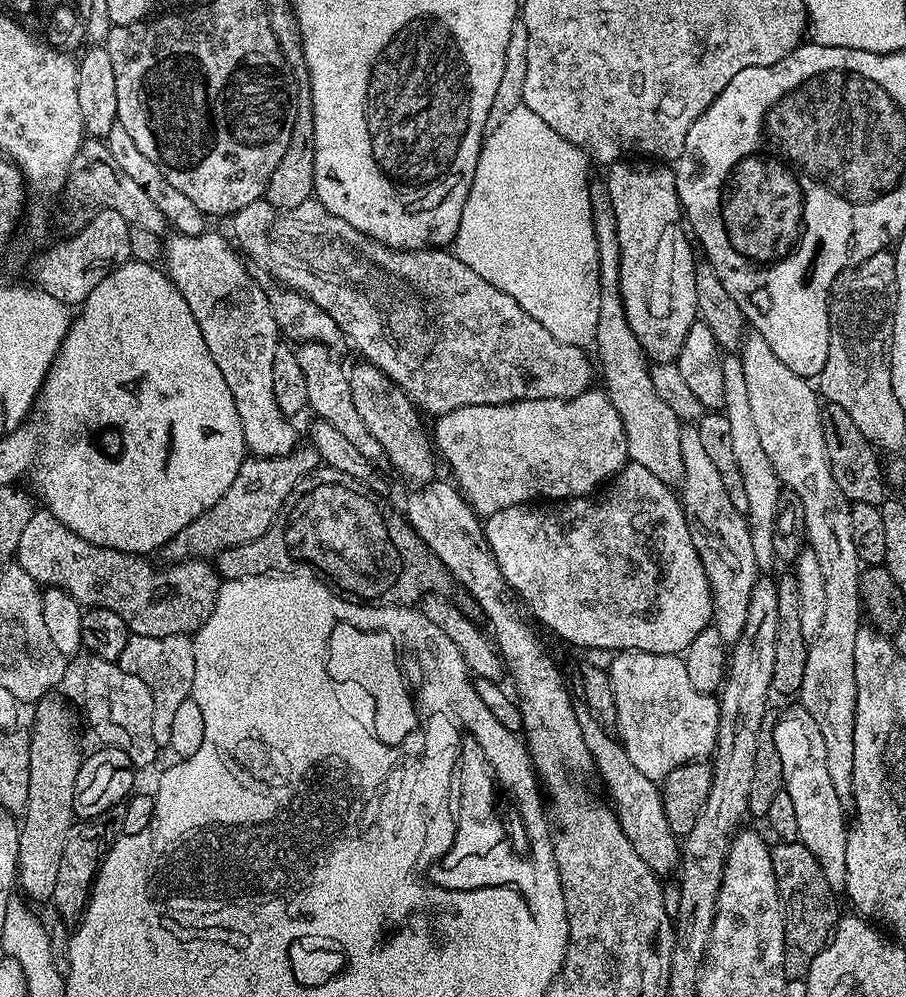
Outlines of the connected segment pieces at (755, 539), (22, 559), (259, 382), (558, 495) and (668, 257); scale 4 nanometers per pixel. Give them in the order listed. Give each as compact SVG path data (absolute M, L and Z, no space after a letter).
M728 354L722 359L722 379L724 385L724 407L726 422L730 422L730 443L734 449L734 458L738 461L738 470L742 470L742 486L746 486L746 519L750 530L750 543L754 545L754 558L757 569L764 570L774 564L774 534L782 485L776 471L762 450L762 441L758 439L758 430L754 427L754 417L750 414L750 398L746 390L746 374L742 370L739 355Z
M47 510L33 511L30 522L22 526L14 560L36 584L66 590L85 609L114 610L131 635L146 638L191 637L212 613L222 583L220 573L207 559L185 558L156 572L151 559L143 555L94 546L94 542L78 538L70 526L58 522Z
M212 230L197 236L172 234L163 245L162 264L174 286L178 286L182 298L186 298L186 306L190 306L190 314L194 314L202 330L210 358L214 358L218 370L222 370L222 378L226 378L226 386L230 386L230 394L234 398L234 406L238 406L238 418L242 422L245 449L253 456L285 456L297 447L298 440L296 428L291 424L293 421L279 408L274 396L273 359L282 333L274 322L267 291L263 287L260 289L259 282L243 264L241 253L229 244Z
M589 390L569 400L515 400L512 404L462 406L458 410L450 410L445 416L439 417L435 423L435 451L442 457L443 463L444 460L448 463L448 468L452 471L453 476L451 479L458 485L459 491L468 501L468 505L484 518L493 516L498 510L506 510L510 506L518 506L519 504L563 502L577 496L588 496L595 493L601 485L611 480L625 464L629 463L628 451L626 450L626 430L622 426L622 418L618 418L618 410L614 410L614 406L609 402L607 395L600 390Z
M621 158L615 164L607 165L606 172L606 183L618 232L620 297L626 310L626 322L630 330L634 330L634 338L638 338L645 356L652 364L671 364L682 350L686 330L690 330L690 326L698 318L694 249L688 245L690 236L682 223L675 171L664 162L649 162L644 158Z

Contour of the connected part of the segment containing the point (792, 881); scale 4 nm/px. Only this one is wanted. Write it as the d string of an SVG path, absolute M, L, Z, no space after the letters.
M776 842L771 845L772 869L784 901L784 974L788 980L807 977L810 962L836 931L841 909L836 909L837 893L822 874L817 858L799 842Z

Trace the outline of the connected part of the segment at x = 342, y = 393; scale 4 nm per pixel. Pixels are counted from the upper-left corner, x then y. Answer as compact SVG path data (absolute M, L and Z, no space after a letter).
M304 342L295 351L302 374L306 378L307 407L311 410L313 408L319 419L326 420L337 428L356 447L358 454L368 457L373 462L379 461L384 454L382 446L378 442L378 438L374 438L374 434L370 434L370 430L366 430L366 422L362 422L357 408L354 407L354 397L350 394L350 382L345 365L340 365L332 357L335 356L333 349L324 344Z

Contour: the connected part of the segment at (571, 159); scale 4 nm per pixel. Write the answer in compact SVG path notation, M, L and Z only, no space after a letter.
M523 106L515 108L512 113L506 114L506 118L502 118L502 122L498 122L498 126L491 129L484 137L484 147L480 150L478 166L474 170L474 182L470 186L466 206L462 206L462 222L458 226L454 241L454 254L459 260L466 262L466 266L470 266L470 270L474 270L474 274L486 278L486 282L490 282L495 288L508 294L510 298L514 298L514 302L518 302L518 306L522 306L522 310L526 310L526 314L530 314L530 318L534 318L550 334L554 334L554 338L558 338L558 342L581 346L591 345L596 339L598 306L600 305L598 246L594 238L594 222L590 206L588 164L590 165L589 157L575 144L562 138L562 134L555 132L538 114L534 114L534 110Z

